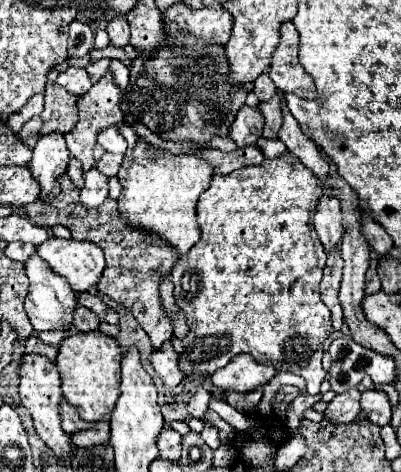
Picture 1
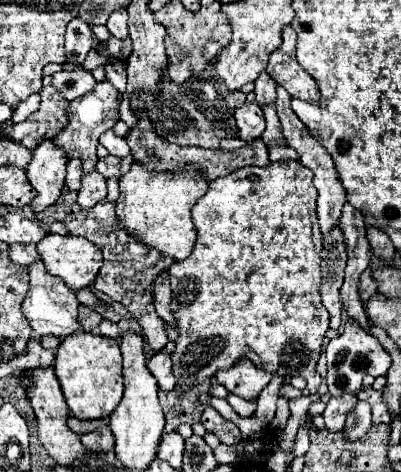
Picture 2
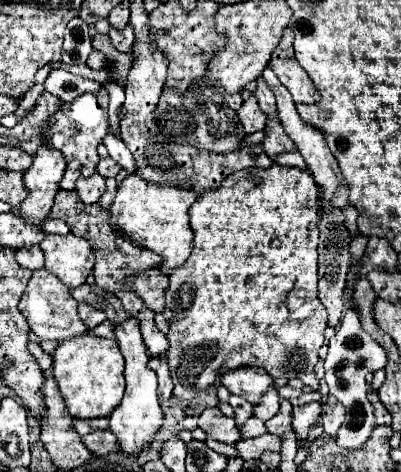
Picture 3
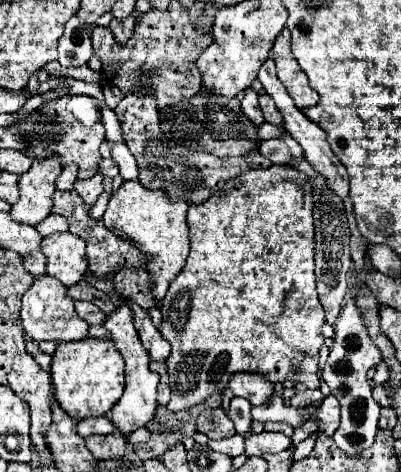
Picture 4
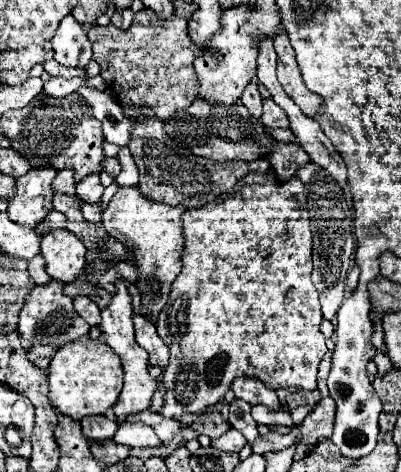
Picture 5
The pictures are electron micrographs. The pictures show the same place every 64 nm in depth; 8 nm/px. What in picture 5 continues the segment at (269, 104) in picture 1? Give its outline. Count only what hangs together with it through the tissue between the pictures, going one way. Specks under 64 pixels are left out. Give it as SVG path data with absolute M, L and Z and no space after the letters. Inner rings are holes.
M274 142L272 150L268 152L268 160L280 180L294 176L300 166L310 162L304 148L300 148L298 144L290 144L290 142Z

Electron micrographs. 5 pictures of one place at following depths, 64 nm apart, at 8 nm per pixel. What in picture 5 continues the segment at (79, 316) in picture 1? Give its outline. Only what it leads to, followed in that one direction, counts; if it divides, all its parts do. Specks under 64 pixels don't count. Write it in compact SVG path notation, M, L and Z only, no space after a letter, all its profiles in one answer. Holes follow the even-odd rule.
M74 298L74 310L90 324L90 326L98 326L100 324L100 308L90 300L90 298Z

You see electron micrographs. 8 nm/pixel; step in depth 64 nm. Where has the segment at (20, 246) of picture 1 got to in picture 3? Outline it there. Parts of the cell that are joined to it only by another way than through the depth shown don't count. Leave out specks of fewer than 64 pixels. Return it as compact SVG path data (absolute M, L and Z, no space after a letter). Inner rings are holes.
M32 244L28 248L18 248L14 250L14 256L16 256L16 262L28 270L36 270L36 268L42 268L44 266L44 256L42 256L42 250L40 246Z

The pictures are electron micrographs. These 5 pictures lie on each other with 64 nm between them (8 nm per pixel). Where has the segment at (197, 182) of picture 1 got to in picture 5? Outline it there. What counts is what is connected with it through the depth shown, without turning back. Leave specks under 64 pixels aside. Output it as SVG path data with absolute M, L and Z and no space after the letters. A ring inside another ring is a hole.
M138 186L120 188L102 214L102 224L110 236L120 240L134 254L134 264L140 272L138 292L142 312L150 314L150 320L156 322L160 310L168 302L170 286L182 270L182 252L184 252L184 234L182 234L182 214L184 206L168 206L146 198Z

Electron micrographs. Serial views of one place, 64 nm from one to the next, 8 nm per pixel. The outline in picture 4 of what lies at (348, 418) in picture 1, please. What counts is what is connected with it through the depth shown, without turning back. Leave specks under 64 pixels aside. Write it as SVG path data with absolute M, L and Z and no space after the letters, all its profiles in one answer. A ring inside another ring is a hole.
M330 394L322 400L322 404L316 410L316 418L320 418L320 432L326 436L332 436L340 424L340 404L338 400Z

